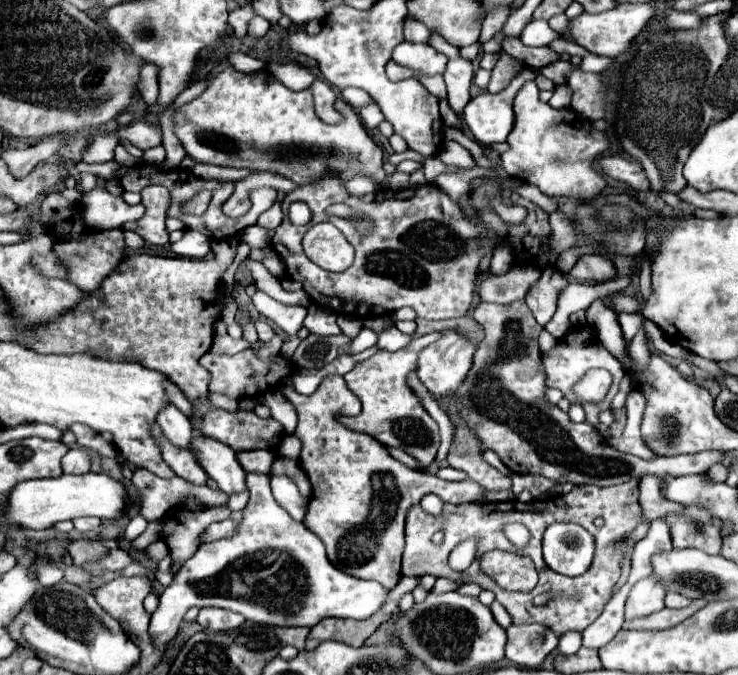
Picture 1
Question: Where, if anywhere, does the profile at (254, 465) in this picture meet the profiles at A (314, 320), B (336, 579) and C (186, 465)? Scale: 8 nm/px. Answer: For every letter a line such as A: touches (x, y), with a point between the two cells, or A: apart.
A: apart
B: touches (259, 473)
C: apart

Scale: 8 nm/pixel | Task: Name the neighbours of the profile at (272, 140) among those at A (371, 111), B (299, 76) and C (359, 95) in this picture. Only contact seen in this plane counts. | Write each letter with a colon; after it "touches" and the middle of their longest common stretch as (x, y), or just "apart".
A: touches (361, 121)
B: touches (283, 84)
C: touches (347, 102)

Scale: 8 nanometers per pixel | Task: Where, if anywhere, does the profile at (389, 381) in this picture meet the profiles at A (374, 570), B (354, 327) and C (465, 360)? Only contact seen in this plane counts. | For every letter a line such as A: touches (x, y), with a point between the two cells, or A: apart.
A: touches (362, 432)
B: apart
C: touches (425, 347)

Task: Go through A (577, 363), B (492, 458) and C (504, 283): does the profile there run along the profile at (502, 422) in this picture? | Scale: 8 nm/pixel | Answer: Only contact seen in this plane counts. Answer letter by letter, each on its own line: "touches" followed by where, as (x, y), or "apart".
A: touches (544, 370)
B: touches (499, 458)
C: touches (501, 303)

